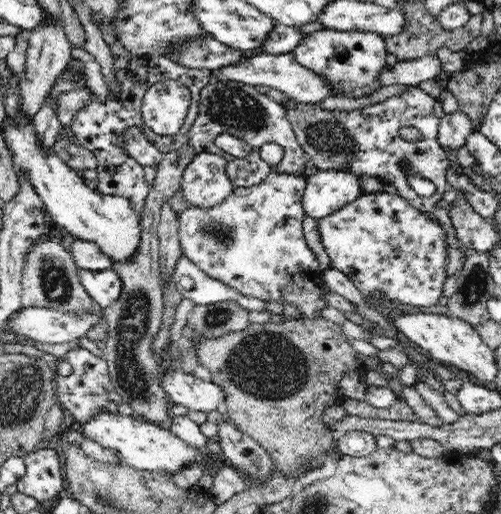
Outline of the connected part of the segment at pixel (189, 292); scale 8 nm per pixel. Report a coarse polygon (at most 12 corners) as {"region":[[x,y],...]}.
{"region":[[181,257],[174,284],[197,305],[234,301],[248,312],[266,303],[244,296]]}

